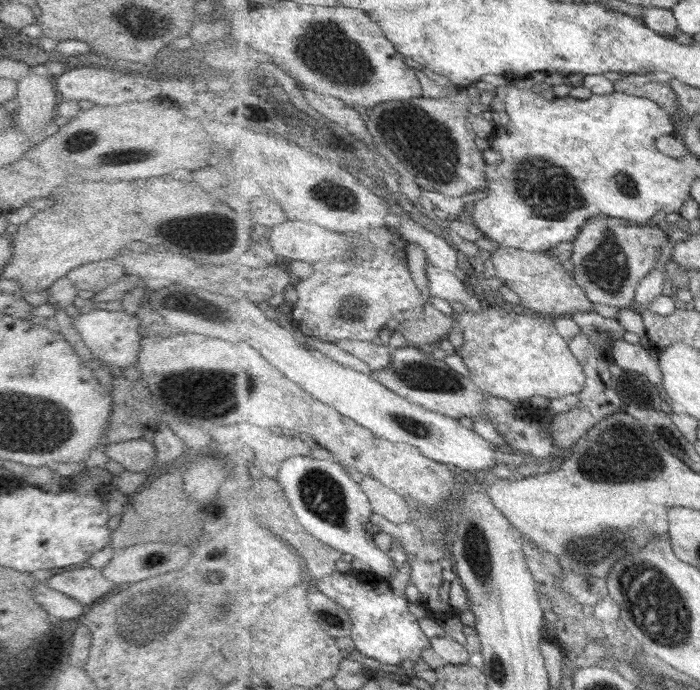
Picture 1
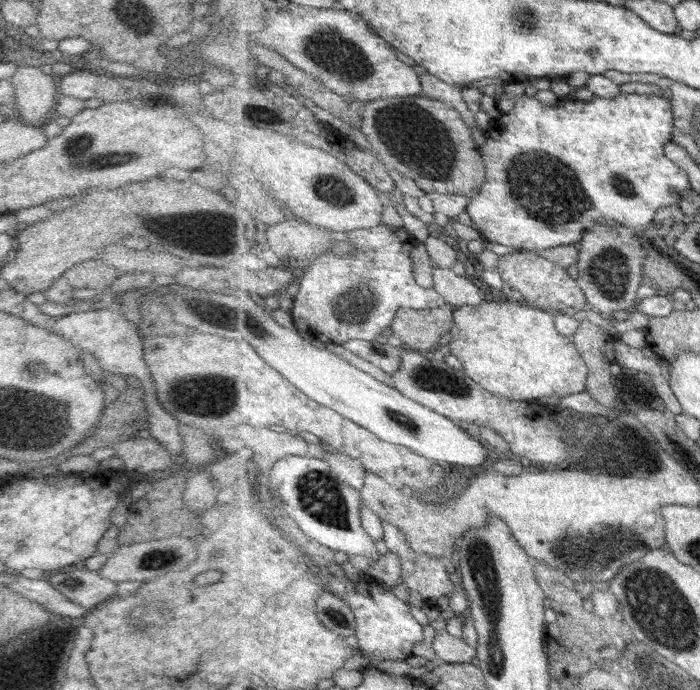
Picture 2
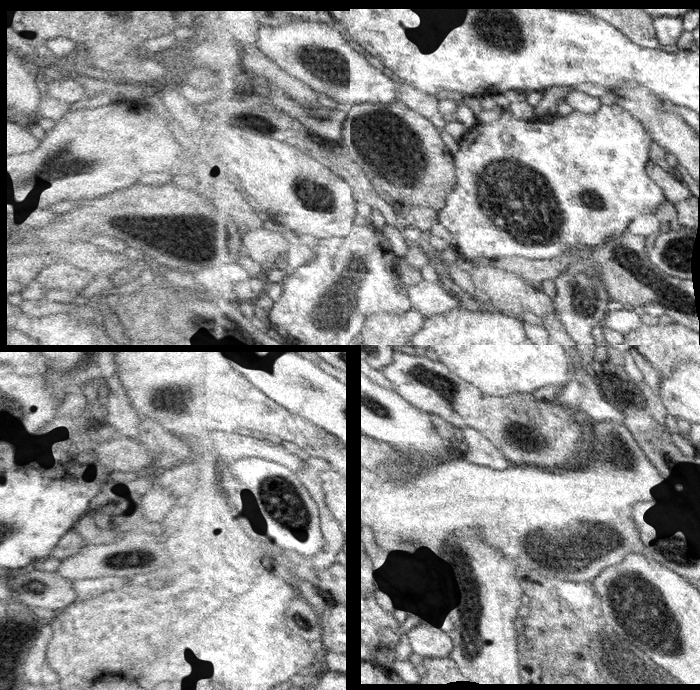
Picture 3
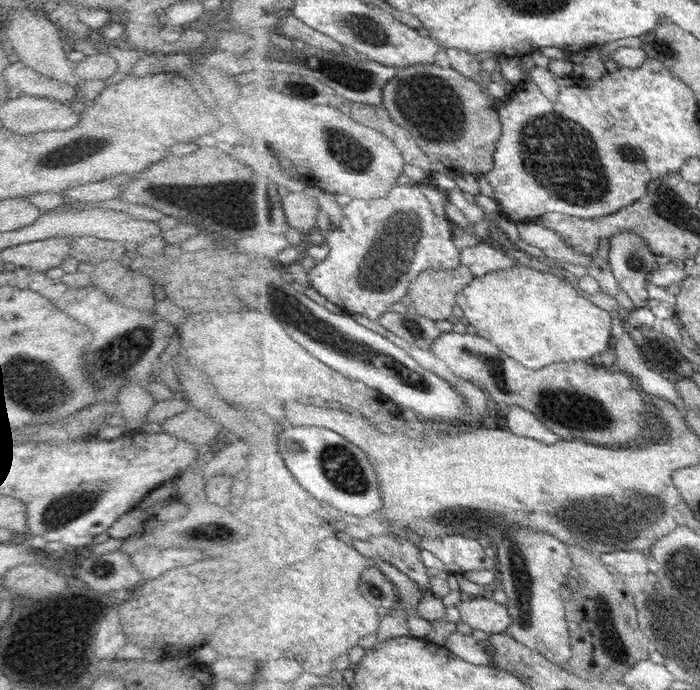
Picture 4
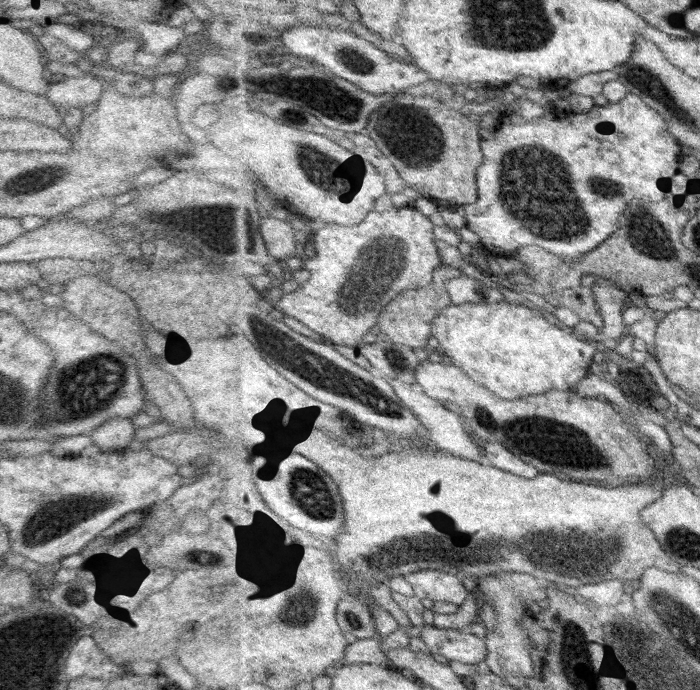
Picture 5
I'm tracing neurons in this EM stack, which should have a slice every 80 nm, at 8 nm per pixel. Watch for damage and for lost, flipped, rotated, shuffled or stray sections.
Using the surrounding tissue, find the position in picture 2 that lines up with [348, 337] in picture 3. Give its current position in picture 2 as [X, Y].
[370, 328]

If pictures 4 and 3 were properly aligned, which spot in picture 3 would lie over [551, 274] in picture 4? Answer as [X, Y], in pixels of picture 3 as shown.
[500, 317]

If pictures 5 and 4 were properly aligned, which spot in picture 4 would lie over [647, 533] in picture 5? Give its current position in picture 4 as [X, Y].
[673, 499]

